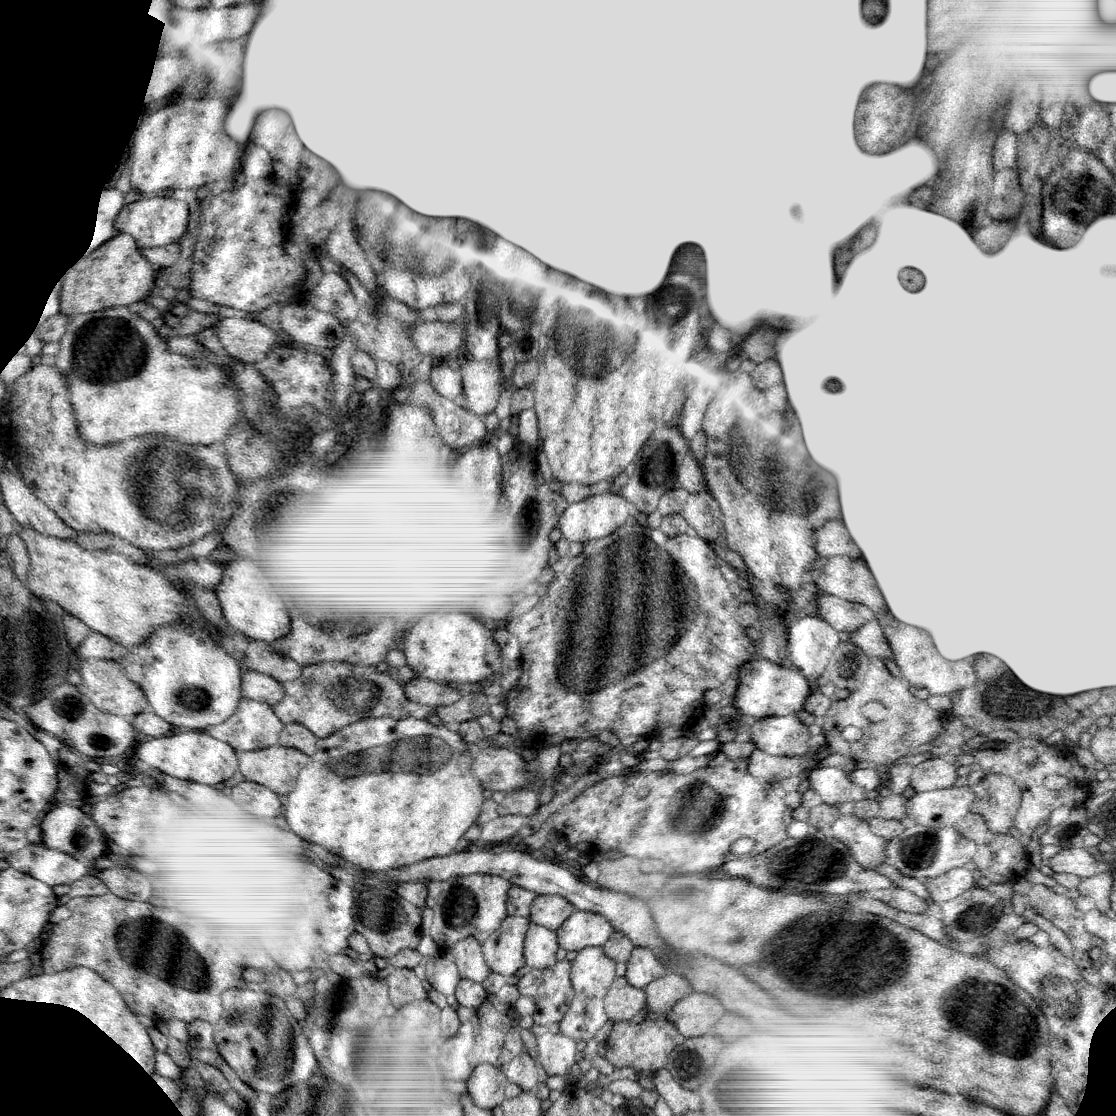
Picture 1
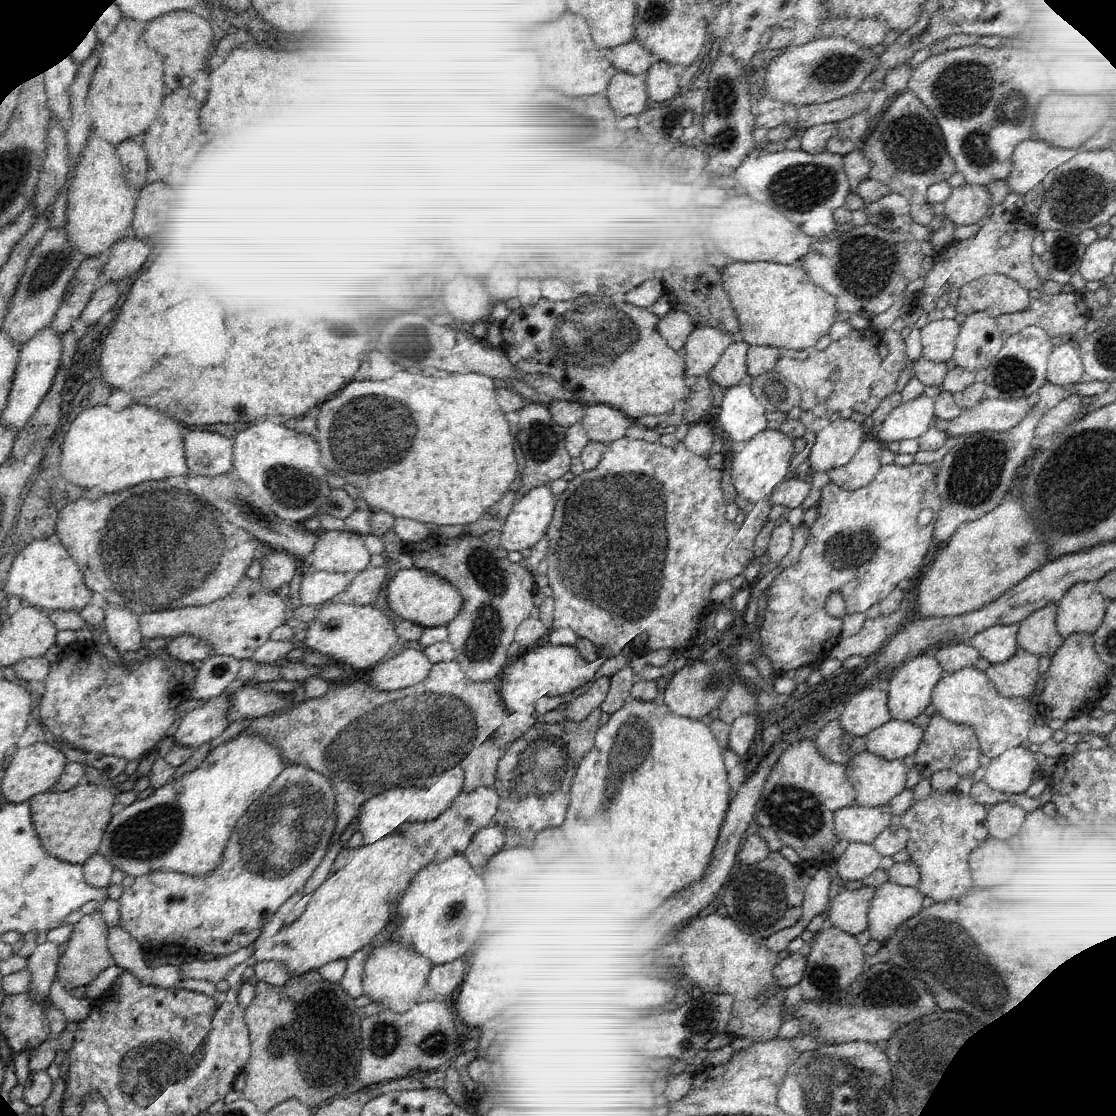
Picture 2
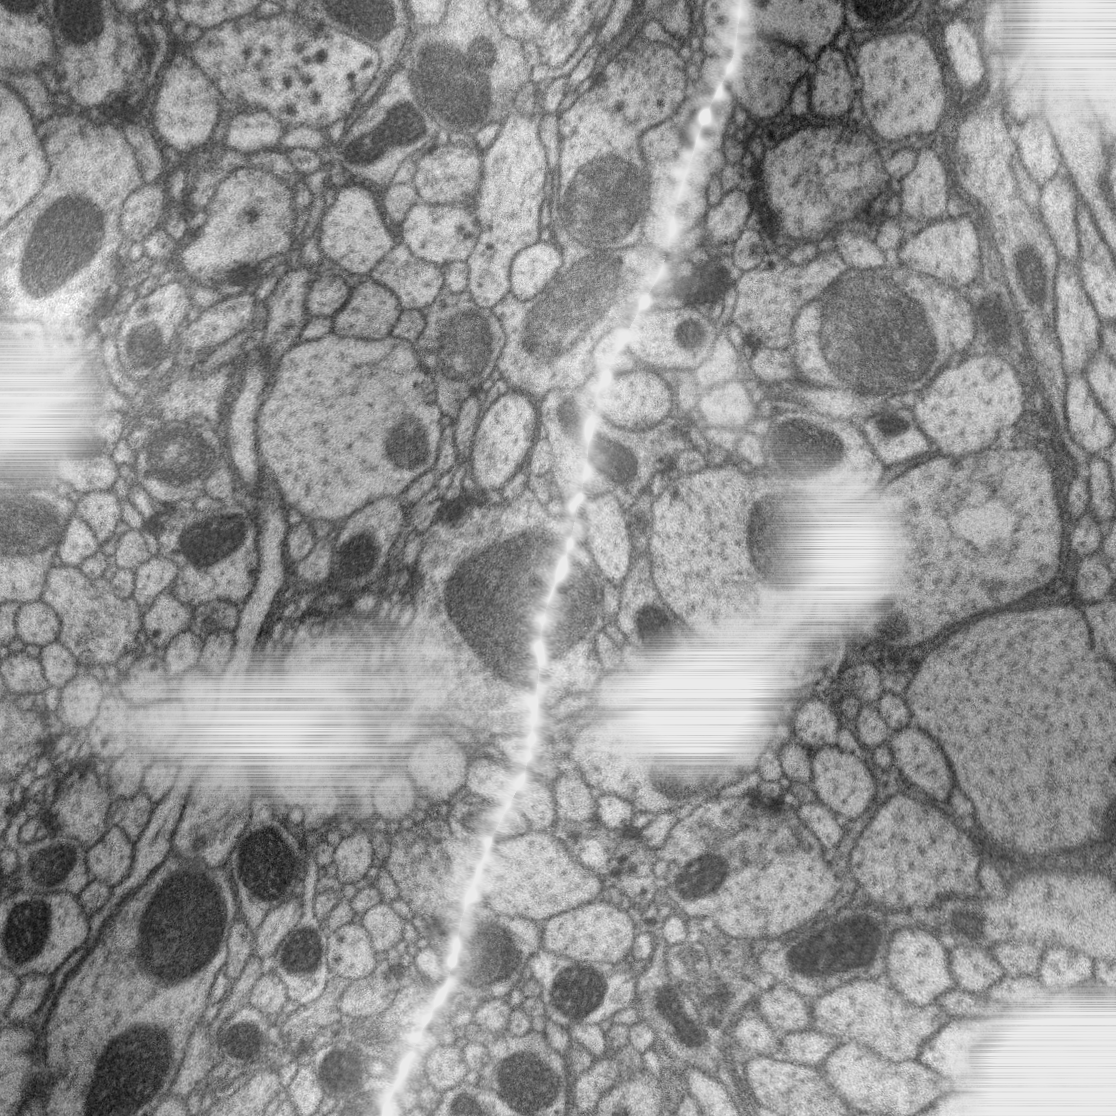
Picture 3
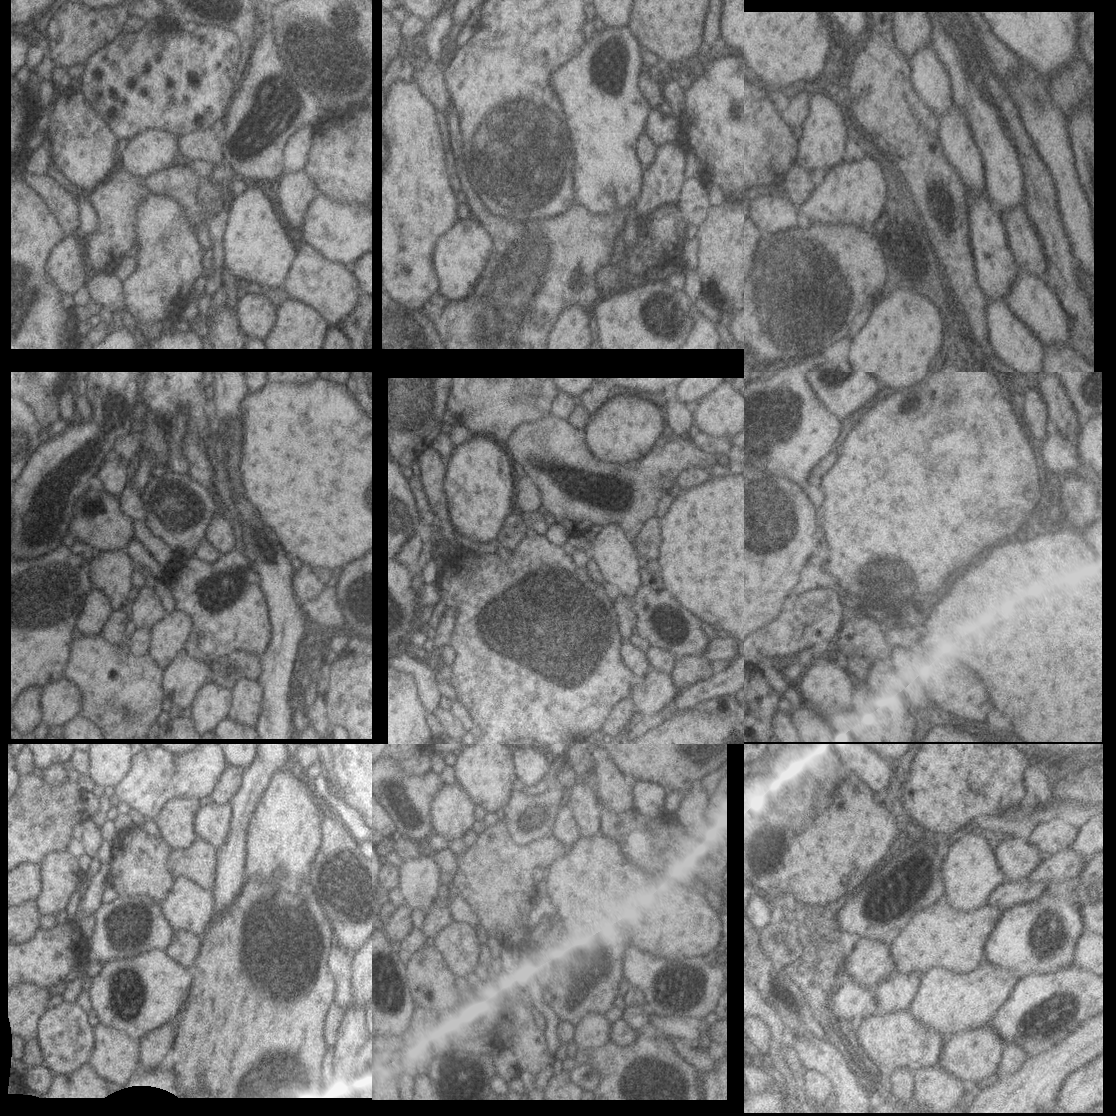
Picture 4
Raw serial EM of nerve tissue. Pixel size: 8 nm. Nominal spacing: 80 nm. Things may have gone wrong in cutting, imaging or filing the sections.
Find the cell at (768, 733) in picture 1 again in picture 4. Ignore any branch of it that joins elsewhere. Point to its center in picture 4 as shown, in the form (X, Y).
(453, 813)

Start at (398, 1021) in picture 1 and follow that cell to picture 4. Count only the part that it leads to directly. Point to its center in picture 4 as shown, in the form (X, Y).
(99, 611)

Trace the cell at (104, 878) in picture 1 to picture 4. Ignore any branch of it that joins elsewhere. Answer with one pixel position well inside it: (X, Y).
(67, 269)

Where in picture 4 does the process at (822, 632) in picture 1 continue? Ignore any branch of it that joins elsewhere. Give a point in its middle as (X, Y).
(531, 765)

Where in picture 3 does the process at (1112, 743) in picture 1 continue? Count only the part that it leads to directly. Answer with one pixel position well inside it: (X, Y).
(445, 1070)

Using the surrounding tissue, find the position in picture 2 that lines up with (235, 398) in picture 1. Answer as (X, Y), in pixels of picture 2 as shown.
(246, 750)

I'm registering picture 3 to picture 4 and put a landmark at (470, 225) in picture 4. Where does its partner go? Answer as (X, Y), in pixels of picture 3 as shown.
(550, 247)

